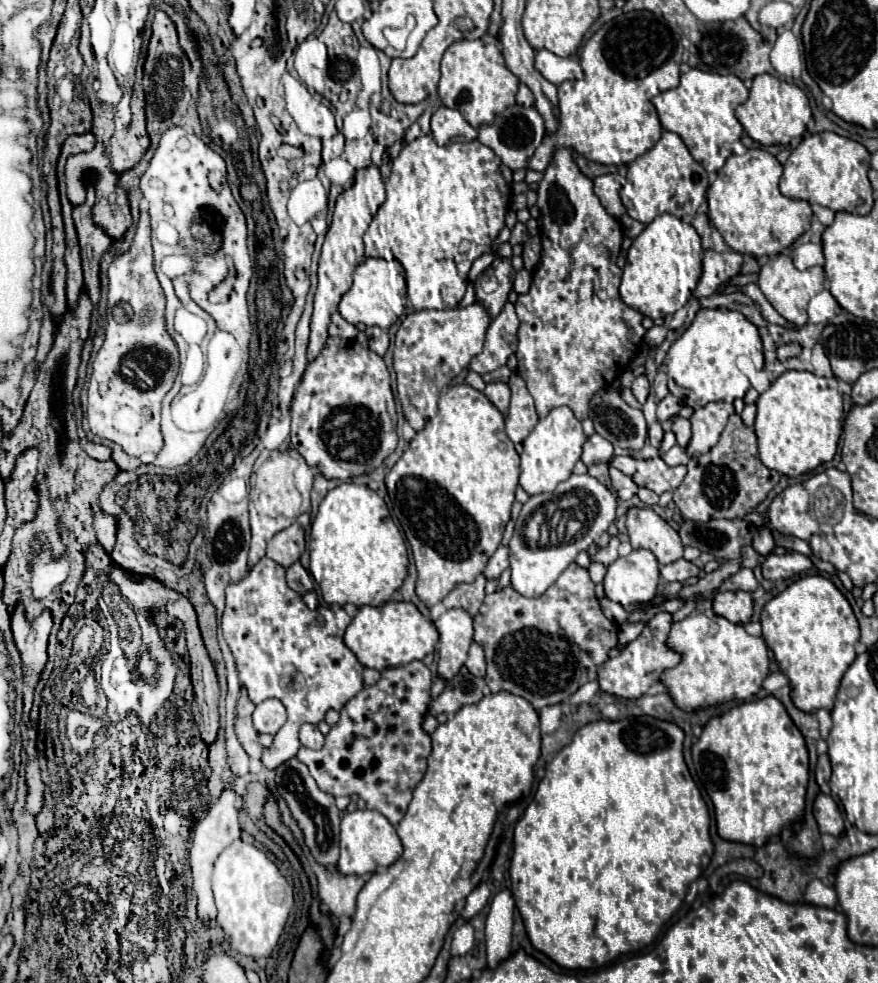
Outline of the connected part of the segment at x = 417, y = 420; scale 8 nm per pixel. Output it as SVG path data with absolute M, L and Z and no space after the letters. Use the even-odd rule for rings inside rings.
M473 303L465 309L417 311L403 319L395 335L393 367L397 373L397 397L403 415L415 431L423 429L425 421L437 415L439 393L467 369L471 357L481 353L489 323L487 309L481 303Z

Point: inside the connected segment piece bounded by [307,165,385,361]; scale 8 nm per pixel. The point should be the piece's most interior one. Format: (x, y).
(342, 251)

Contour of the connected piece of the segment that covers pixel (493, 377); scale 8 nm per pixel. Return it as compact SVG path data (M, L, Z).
M507 365L505 367L499 367L497 371L491 371L491 373L483 375L485 383L491 383L491 381L503 381L503 383L507 383L509 377L511 377L511 369Z

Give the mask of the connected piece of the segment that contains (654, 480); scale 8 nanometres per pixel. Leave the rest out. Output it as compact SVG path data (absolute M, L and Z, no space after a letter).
M615 457L611 465L633 477L639 487L647 487L657 495L665 491L675 491L687 473L685 465L669 467L661 457L653 457L647 461L637 461L633 457Z

